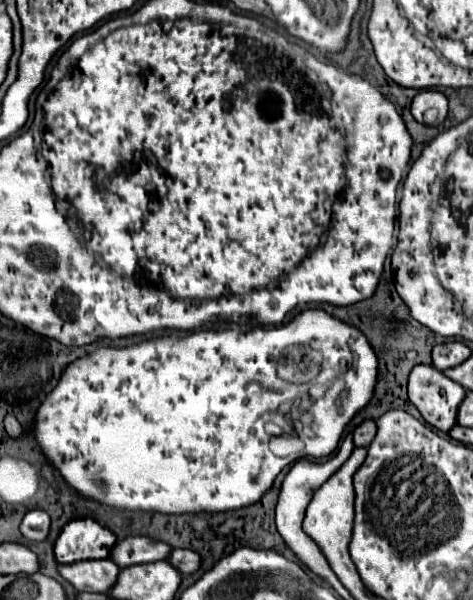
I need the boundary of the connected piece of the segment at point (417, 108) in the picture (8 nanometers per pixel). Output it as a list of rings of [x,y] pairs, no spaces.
[[[423,90],[411,102],[411,114],[421,124],[423,124],[423,114],[429,108],[437,110],[435,124],[441,124],[445,120],[445,116],[447,116],[447,98],[443,96],[443,92],[439,92],[439,90]]]

